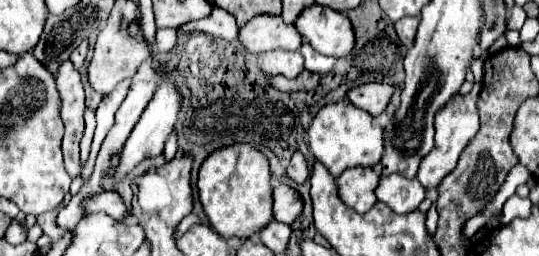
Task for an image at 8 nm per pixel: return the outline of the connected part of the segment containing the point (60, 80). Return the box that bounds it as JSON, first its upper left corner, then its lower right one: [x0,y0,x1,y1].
[56,61,84,177]

